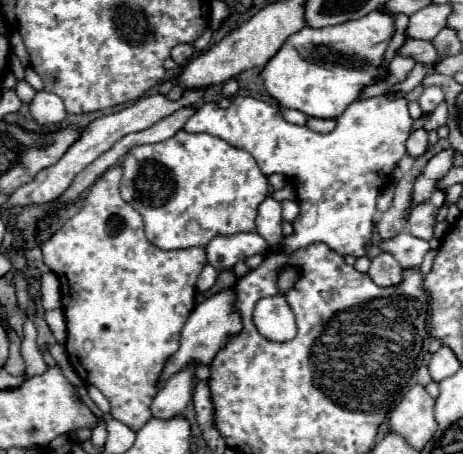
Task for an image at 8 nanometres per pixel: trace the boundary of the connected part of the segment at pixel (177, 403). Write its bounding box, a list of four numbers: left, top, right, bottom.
[151,365,195,419]

